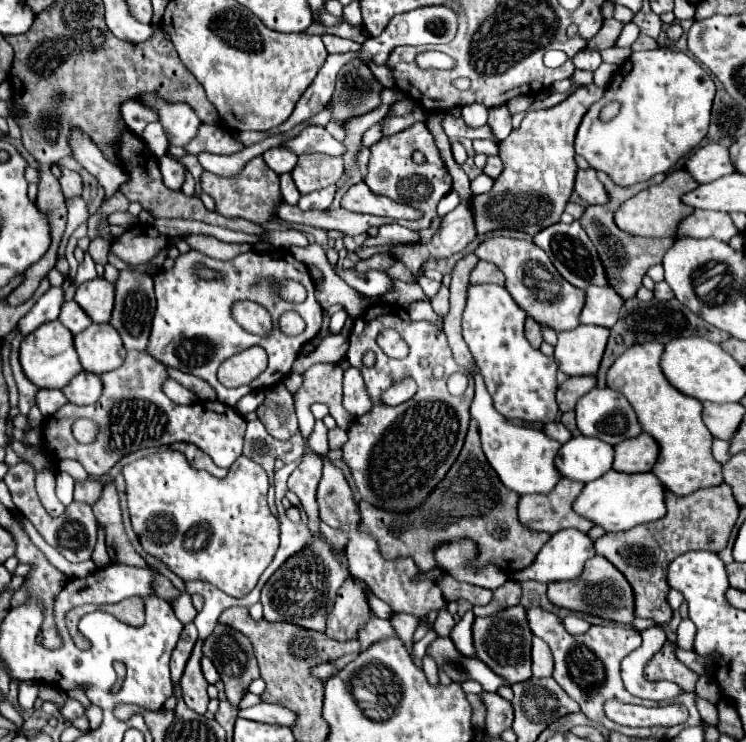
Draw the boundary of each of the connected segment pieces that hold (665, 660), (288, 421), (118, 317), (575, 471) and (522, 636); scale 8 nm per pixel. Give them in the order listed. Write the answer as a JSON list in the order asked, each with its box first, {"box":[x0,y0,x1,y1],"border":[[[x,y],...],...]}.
[{"box":[644,642,700,692],"border":[[[666,642],[662,646],[662,650],[646,664],[644,676],[646,676],[646,680],[670,680],[670,682],[676,682],[686,692],[694,692],[696,682],[700,678],[694,670],[690,670],[686,664],[682,664],[676,658],[676,644],[674,642]]]},{"box":[258,384,298,440],"border":[[[276,384],[266,390],[266,400],[258,408],[258,418],[266,426],[268,434],[278,440],[288,440],[298,430],[294,400],[284,384]]]},{"box":[110,270,156,350],"border":[[[122,270],[114,288],[116,288],[116,298],[114,298],[114,310],[112,310],[110,324],[118,330],[126,350],[146,350],[154,306],[156,306],[152,276],[140,274],[136,270]]]},{"box":[556,436,614,482],"border":[[[574,436],[556,454],[556,470],[562,478],[570,478],[576,482],[590,482],[600,478],[612,468],[614,450],[610,444],[588,438],[588,436]]]},{"box":[472,606,534,684],"border":[[[510,606],[506,610],[500,610],[494,616],[488,618],[476,618],[472,624],[472,636],[474,636],[474,650],[476,656],[486,662],[496,674],[506,678],[510,684],[524,682],[532,676],[530,670],[530,646],[534,634],[530,634],[530,626],[526,622],[526,608],[524,606]]]}]

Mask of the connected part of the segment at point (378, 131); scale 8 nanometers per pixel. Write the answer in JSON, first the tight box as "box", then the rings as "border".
{"box":[362,121,382,148],"border":[[[382,121],[368,129],[362,138],[362,148],[368,148],[382,138]]]}

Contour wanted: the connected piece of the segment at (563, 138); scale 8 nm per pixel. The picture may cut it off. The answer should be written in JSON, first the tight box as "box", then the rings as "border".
{"box":[470,84,604,236],"border":[[[596,84],[578,86],[558,106],[528,112],[520,128],[512,130],[510,136],[500,142],[500,158],[504,162],[502,174],[488,194],[470,198],[470,210],[474,214],[478,236],[502,228],[520,230],[528,236],[534,236],[546,226],[560,222],[578,170],[574,162],[574,136],[580,120],[588,108],[602,98],[602,94],[604,88]]]}

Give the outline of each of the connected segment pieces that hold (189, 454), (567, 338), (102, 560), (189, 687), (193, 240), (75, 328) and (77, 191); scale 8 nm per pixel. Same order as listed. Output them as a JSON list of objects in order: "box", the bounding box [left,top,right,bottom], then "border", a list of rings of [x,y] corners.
[{"box":[170,442,228,478],"border":[[[174,442],[170,448],[174,448],[174,450],[182,452],[182,454],[188,458],[190,466],[194,466],[196,470],[206,470],[206,472],[210,472],[210,474],[212,474],[212,476],[216,476],[216,478],[224,478],[224,476],[228,474],[228,470],[226,470],[226,468],[216,466],[216,464],[212,462],[212,458],[210,458],[210,456],[206,456],[206,454],[204,454],[200,448],[196,448],[194,444]]]},{"box":[554,326,608,376],"border":[[[584,326],[560,332],[554,358],[566,376],[596,374],[608,340],[608,328]]]},{"box":[91,525,111,568],"border":[[[98,525],[97,543],[92,553],[91,559],[96,564],[97,568],[104,568],[104,566],[107,566],[111,563],[106,550],[105,530],[103,530],[103,527],[100,525]]]},{"box":[182,640,208,714],"border":[[[202,640],[196,642],[192,656],[186,664],[186,670],[182,676],[182,692],[184,692],[184,702],[188,704],[188,708],[192,708],[198,714],[204,714],[208,706],[208,694],[206,694],[208,682],[202,676],[200,658],[202,658]]]},{"box":[186,234,254,260],"border":[[[206,234],[186,236],[186,242],[190,244],[190,248],[200,250],[206,256],[216,258],[216,260],[232,260],[238,254],[248,252],[248,250],[254,248],[252,244],[228,244],[228,242],[222,242],[222,240],[214,238],[214,236],[206,236]]]},{"box":[58,300,92,334],"border":[[[74,300],[62,304],[58,320],[60,320],[72,334],[78,334],[78,332],[82,332],[84,328],[88,328],[88,326],[92,324],[92,320],[84,314],[84,310],[82,310]]]},{"box":[60,168,82,200],"border":[[[62,168],[60,184],[62,184],[62,194],[64,194],[66,200],[82,196],[82,178],[80,178],[78,172],[68,170],[68,168]]]}]

